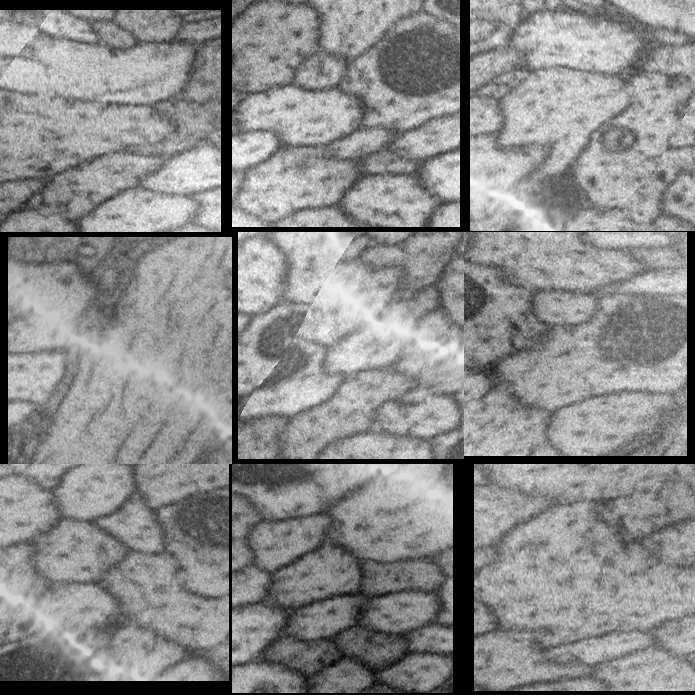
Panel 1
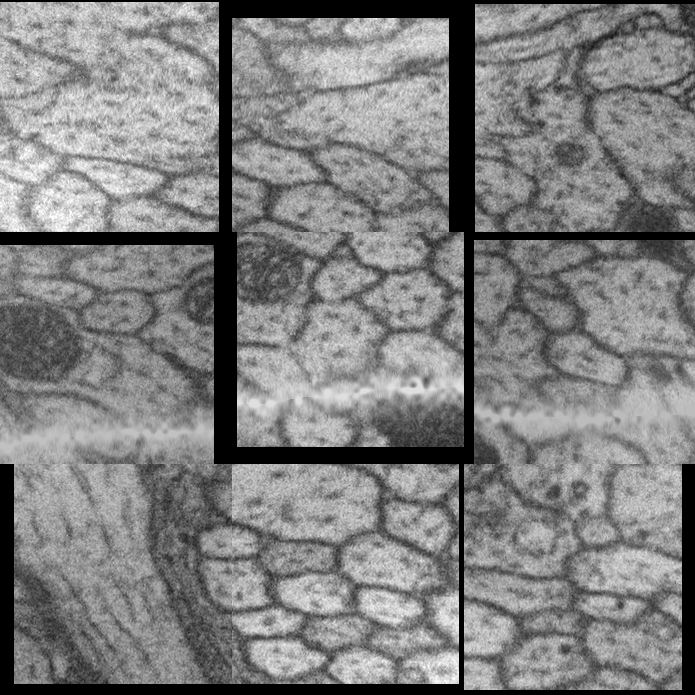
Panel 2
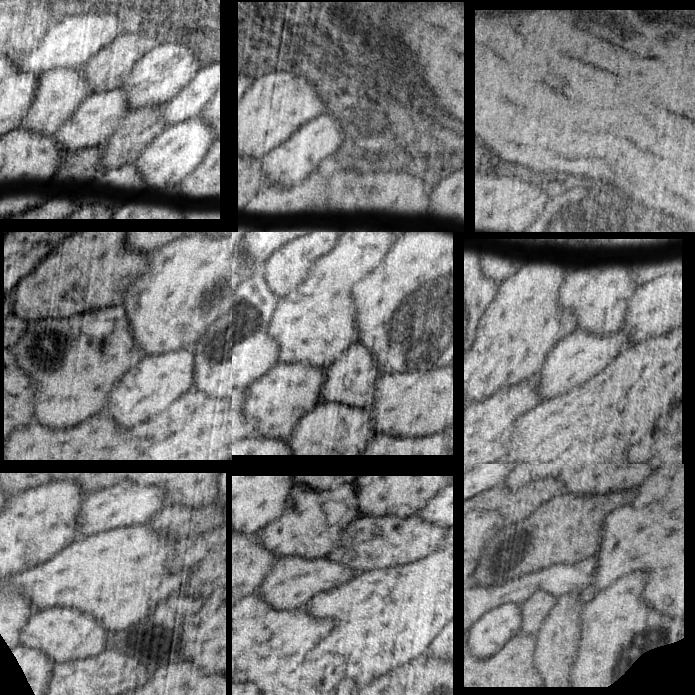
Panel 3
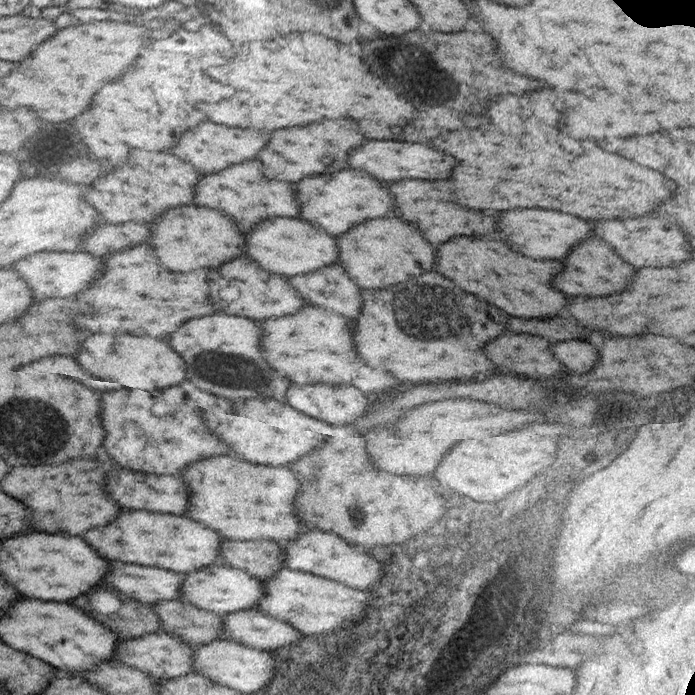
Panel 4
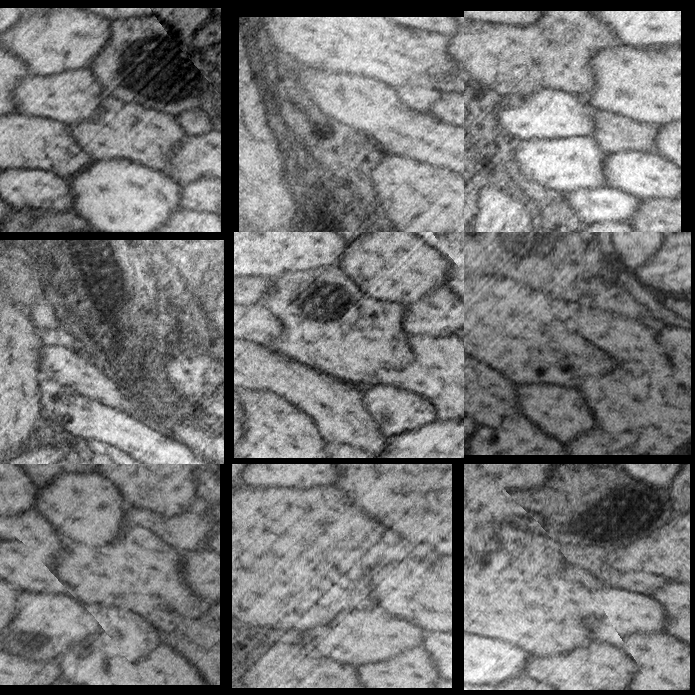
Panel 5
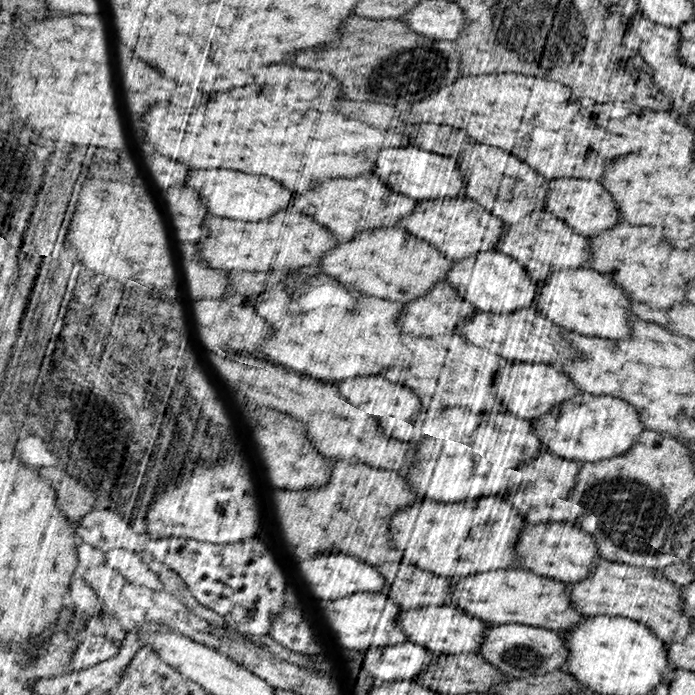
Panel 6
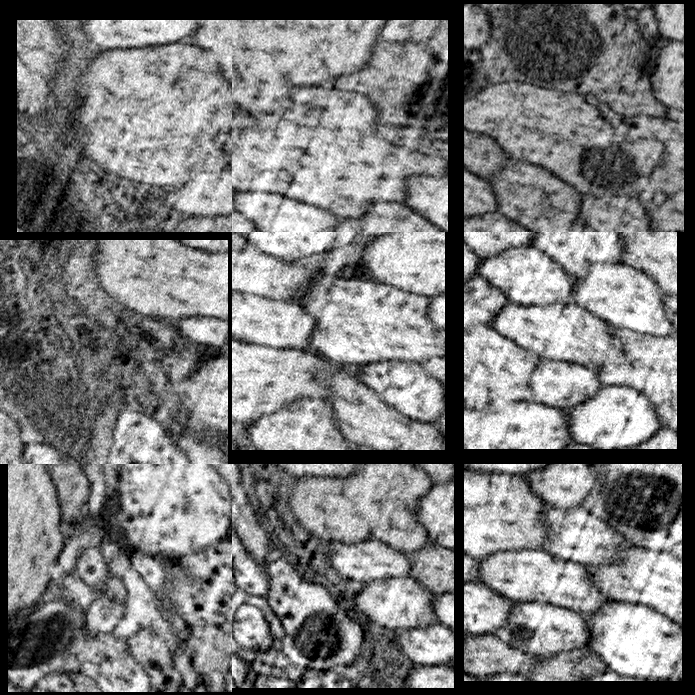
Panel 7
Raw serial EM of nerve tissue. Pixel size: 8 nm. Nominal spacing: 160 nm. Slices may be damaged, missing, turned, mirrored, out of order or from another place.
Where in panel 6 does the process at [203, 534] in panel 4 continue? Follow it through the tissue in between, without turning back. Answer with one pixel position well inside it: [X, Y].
[506, 597]

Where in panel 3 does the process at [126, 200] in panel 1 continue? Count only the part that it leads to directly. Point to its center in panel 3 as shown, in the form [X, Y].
[391, 487]

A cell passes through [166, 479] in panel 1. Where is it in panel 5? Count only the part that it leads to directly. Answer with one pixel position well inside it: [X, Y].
[394, 264]

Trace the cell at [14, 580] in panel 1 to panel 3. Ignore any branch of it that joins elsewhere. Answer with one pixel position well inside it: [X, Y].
[194, 437]

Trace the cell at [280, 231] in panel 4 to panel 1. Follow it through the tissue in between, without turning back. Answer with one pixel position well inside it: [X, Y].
[98, 487]

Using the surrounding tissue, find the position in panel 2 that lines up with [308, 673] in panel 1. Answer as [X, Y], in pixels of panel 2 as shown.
[363, 653]

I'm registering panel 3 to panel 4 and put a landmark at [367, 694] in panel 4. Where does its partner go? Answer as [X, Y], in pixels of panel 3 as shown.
[261, 21]

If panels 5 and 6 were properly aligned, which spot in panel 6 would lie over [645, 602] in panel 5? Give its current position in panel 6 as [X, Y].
[410, 155]

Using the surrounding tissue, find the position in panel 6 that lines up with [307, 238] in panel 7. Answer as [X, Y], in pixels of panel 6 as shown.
[300, 252]

